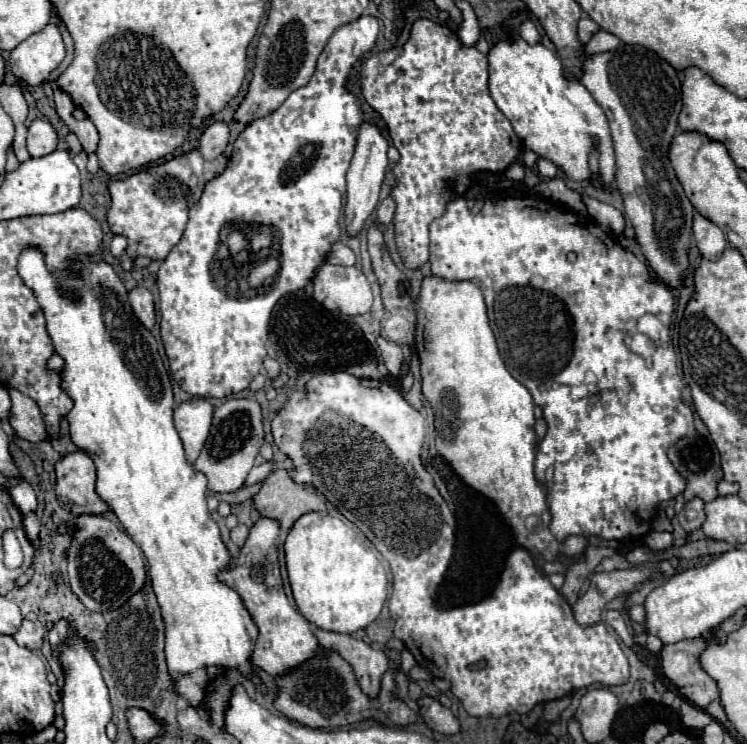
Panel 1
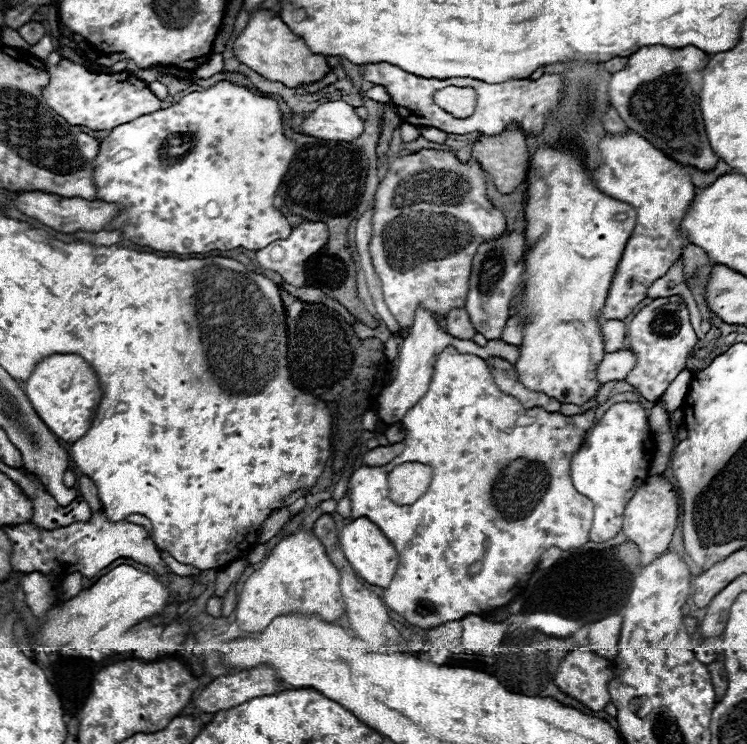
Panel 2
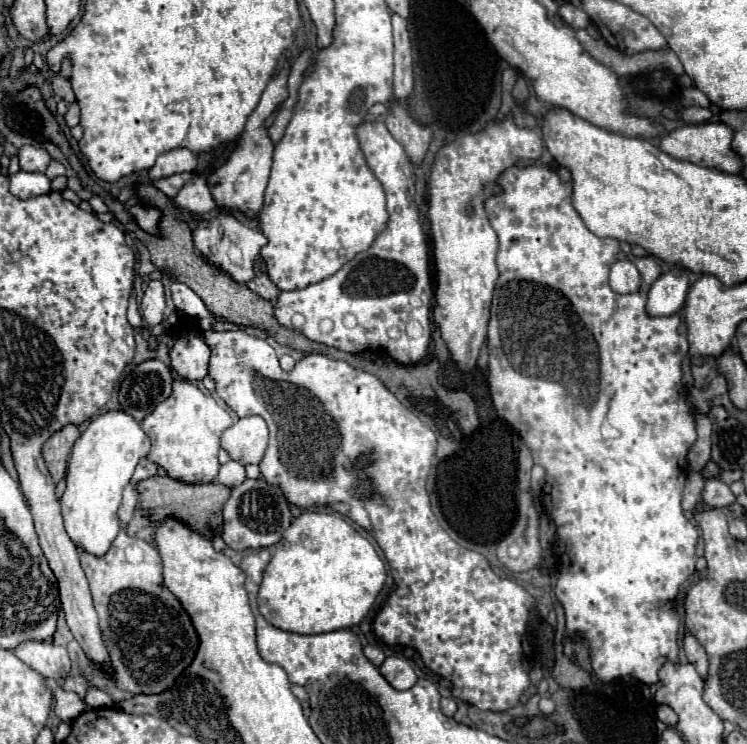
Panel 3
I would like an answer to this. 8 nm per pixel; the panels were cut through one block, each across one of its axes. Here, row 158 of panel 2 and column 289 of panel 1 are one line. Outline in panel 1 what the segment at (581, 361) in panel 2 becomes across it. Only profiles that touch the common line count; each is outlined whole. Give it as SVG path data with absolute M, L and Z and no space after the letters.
M333 507L333 513L310 512L296 520L284 542L286 570L298 610L310 624L354 634L374 622L386 602L386 578L392 578L387 560L372 542Z

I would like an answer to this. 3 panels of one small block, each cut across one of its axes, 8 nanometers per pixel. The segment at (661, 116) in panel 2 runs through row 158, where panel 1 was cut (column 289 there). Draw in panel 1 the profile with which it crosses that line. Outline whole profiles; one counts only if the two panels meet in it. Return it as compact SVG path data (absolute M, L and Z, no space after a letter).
M322 650L320 654L304 662L300 668L278 678L278 686L280 686L280 696L276 698L276 708L290 720L310 728L332 728L332 726L360 722L364 718L386 720L398 726L406 726L416 720L416 714L402 700L392 696L392 690L396 688L392 672L386 672L386 676L382 678L380 696L376 700L370 700L366 694L362 694L356 676L352 672L352 666L346 660L342 660L342 656L336 652Z

